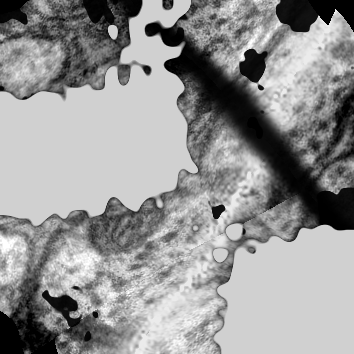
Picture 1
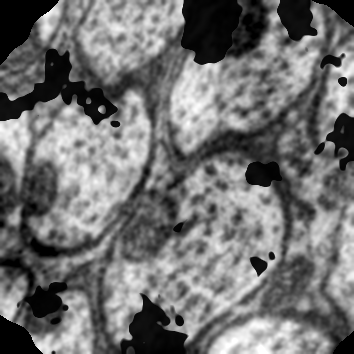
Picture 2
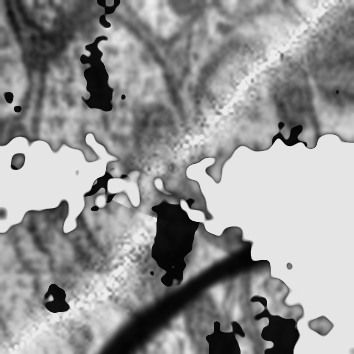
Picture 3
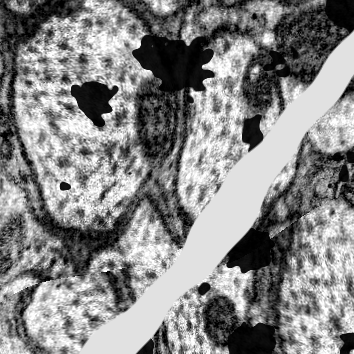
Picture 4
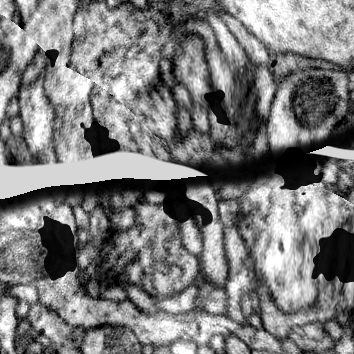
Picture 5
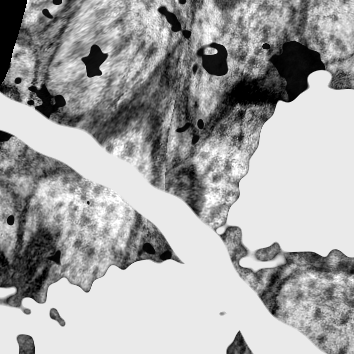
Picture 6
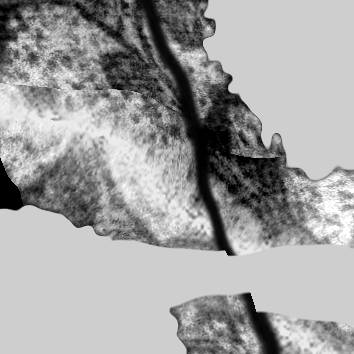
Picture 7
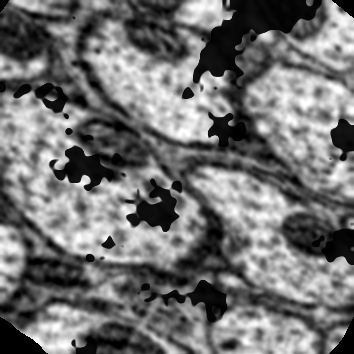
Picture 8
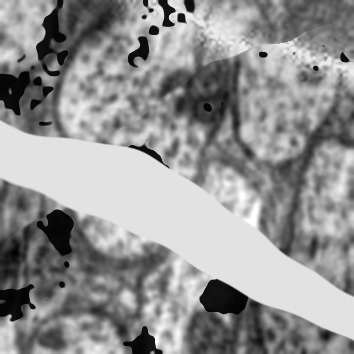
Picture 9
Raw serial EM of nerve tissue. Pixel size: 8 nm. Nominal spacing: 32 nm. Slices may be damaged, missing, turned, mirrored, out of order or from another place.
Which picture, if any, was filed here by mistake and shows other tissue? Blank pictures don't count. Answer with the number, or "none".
5

